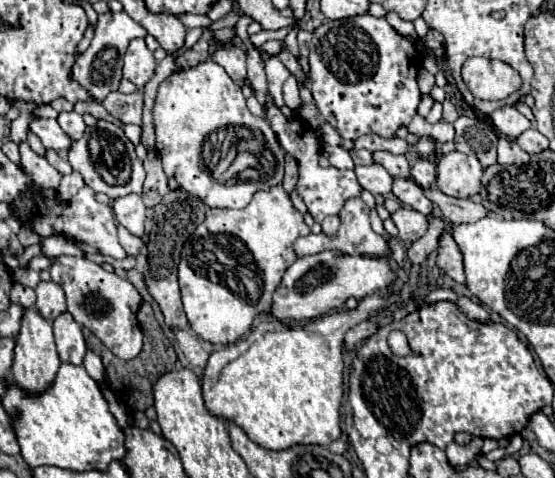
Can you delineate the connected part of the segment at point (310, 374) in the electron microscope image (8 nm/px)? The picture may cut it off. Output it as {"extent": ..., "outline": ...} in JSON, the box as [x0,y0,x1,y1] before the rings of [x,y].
{"extent":[202,273,416,449],"outline":[[[416,273],[408,279],[408,283],[406,283],[406,287],[402,289],[400,295],[390,295],[390,297],[386,297],[386,295],[370,295],[370,297],[366,297],[364,301],[360,301],[354,311],[322,315],[322,317],[316,317],[316,319],[308,321],[306,325],[296,325],[296,327],[292,327],[292,325],[276,319],[262,321],[262,325],[258,325],[258,327],[250,333],[250,337],[254,337],[254,333],[258,333],[258,339],[256,339],[244,353],[240,353],[238,357],[228,359],[228,353],[224,353],[224,349],[213,352],[210,355],[206,365],[206,371],[204,371],[204,381],[202,381],[202,391],[204,391],[204,401],[206,401],[208,411],[214,413],[216,417],[224,417],[224,419],[234,421],[236,425],[240,425],[240,429],[242,429],[254,443],[258,443],[258,445],[264,447],[264,449],[288,449],[288,447],[292,447],[292,445],[328,445],[328,443],[332,443],[332,441],[338,439],[340,433],[342,433],[342,431],[340,431],[340,413],[338,413],[338,409],[340,409],[342,393],[344,393],[344,391],[342,391],[342,371],[344,371],[344,363],[342,363],[342,343],[344,343],[344,333],[346,333],[352,325],[356,325],[356,323],[360,323],[360,321],[364,321],[364,319],[368,319],[368,317],[374,317],[376,311],[380,311],[382,307],[386,307],[386,305],[390,305],[390,303],[396,303],[396,301],[406,301],[406,299],[410,299],[412,293],[414,293],[414,289],[416,289],[414,285],[416,285]]]}

